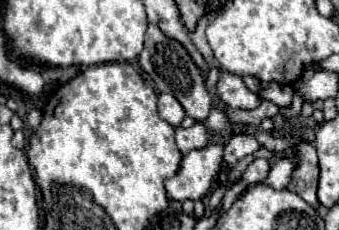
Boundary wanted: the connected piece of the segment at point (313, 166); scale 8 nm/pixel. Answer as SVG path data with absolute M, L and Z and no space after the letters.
M303 141L295 147L295 153L299 155L299 163L291 175L291 181L287 185L289 191L303 197L311 207L319 207L317 199L317 179L319 179L319 165L317 165L317 151L311 143Z

